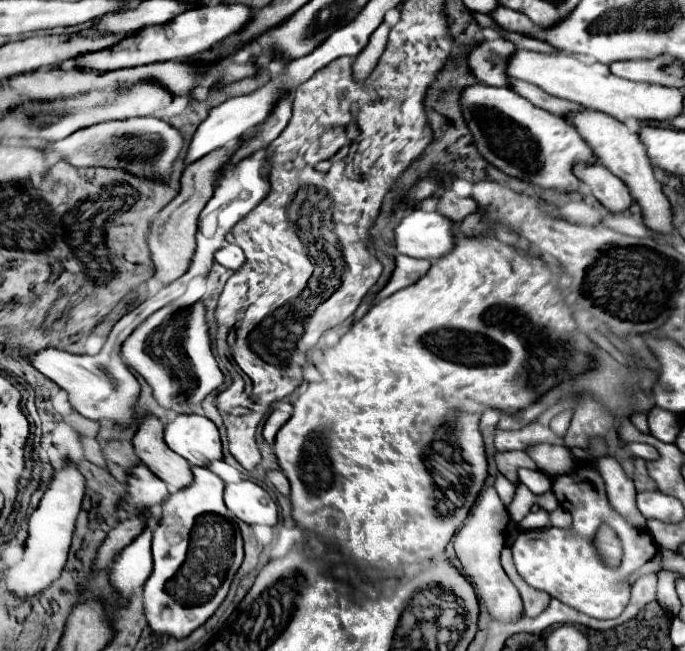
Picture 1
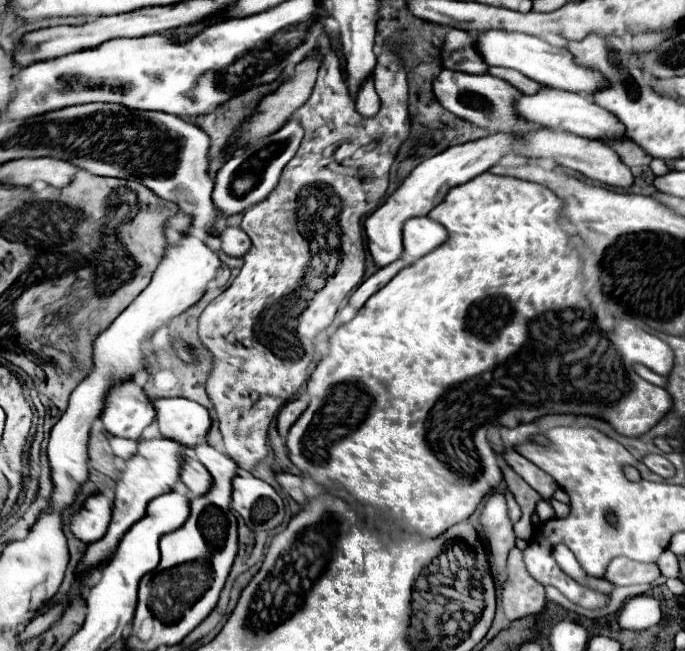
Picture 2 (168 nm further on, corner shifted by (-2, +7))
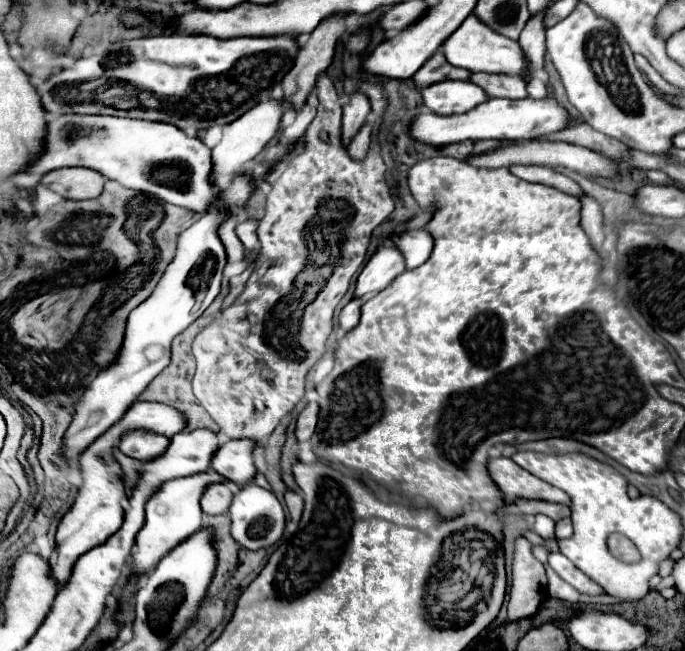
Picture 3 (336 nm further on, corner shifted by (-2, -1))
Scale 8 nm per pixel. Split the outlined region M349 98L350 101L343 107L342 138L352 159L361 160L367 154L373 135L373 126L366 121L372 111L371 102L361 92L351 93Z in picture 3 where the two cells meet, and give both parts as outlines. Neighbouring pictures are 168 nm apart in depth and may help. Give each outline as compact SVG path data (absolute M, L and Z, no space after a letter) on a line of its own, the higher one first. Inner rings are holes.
M361 92L351 93L350 101L344 105L342 119L342 138L345 146L349 145L352 137L355 137L357 130L367 123L370 111L370 99Z
M370 123L364 124L361 129L357 130L355 137L349 141L348 154L352 159L361 160L365 158L373 135L373 126Z

